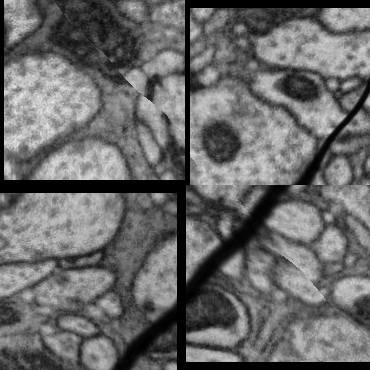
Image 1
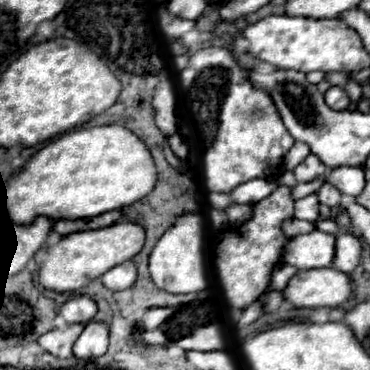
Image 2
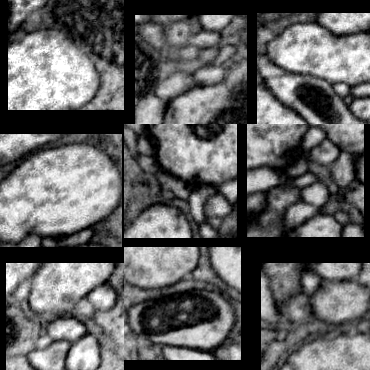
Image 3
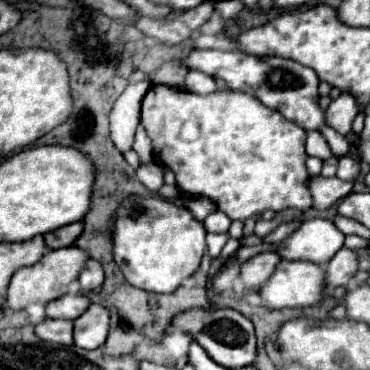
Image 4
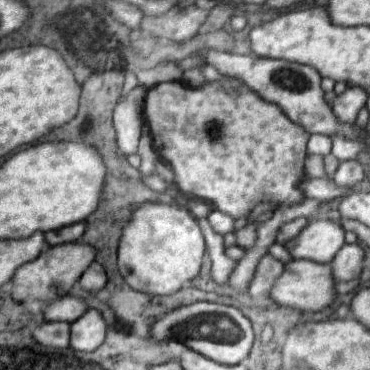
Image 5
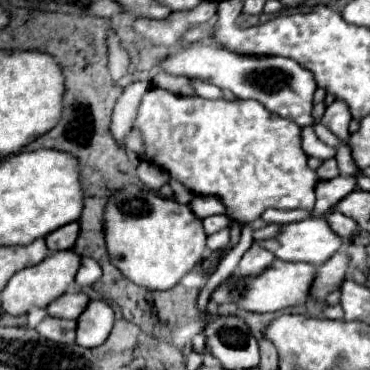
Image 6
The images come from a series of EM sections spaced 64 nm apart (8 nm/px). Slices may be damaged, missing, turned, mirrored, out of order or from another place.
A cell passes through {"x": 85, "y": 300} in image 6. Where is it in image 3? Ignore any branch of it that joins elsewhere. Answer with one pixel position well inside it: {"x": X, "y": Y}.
{"x": 65, "y": 328}

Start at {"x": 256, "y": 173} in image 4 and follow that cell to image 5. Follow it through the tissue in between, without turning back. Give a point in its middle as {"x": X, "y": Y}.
{"x": 228, "y": 146}

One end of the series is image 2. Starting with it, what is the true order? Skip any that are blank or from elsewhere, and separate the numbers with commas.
2, 3, 1, 5, 4, 6

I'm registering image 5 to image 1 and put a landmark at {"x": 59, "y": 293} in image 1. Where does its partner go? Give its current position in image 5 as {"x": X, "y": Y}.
{"x": 45, "y": 276}

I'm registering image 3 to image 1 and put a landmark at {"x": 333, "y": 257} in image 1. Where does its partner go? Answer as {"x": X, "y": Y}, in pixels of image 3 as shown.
{"x": 369, "y": 285}

